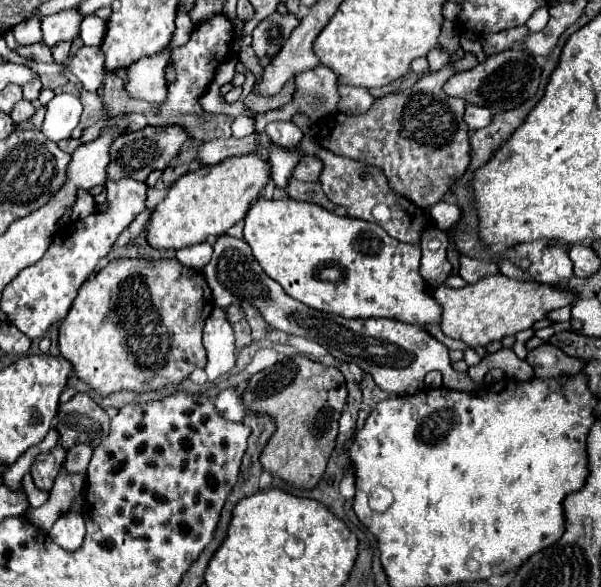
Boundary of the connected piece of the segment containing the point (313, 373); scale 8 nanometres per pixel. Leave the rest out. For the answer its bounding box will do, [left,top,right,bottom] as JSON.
[243,355,347,489]

